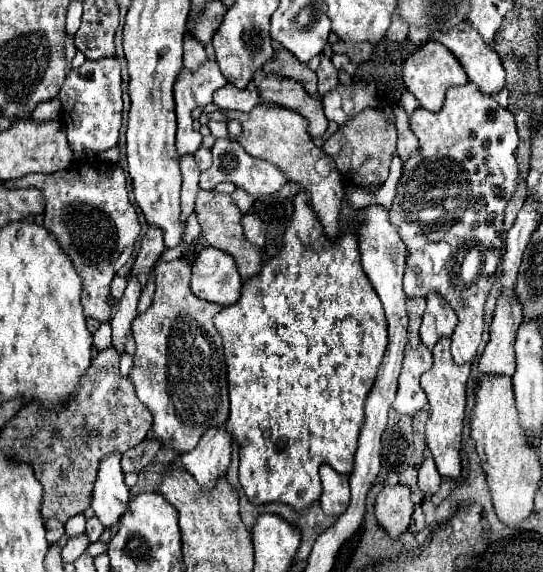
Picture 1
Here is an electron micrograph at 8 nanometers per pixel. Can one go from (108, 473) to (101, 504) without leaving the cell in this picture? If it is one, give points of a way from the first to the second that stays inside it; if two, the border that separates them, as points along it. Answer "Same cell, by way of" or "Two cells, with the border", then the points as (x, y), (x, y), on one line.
Same cell, by way of (105, 503)

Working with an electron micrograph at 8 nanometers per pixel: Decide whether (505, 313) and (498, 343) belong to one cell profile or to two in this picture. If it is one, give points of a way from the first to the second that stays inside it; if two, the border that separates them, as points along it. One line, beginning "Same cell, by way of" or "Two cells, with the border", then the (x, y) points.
Same cell, by way of (503, 328)

